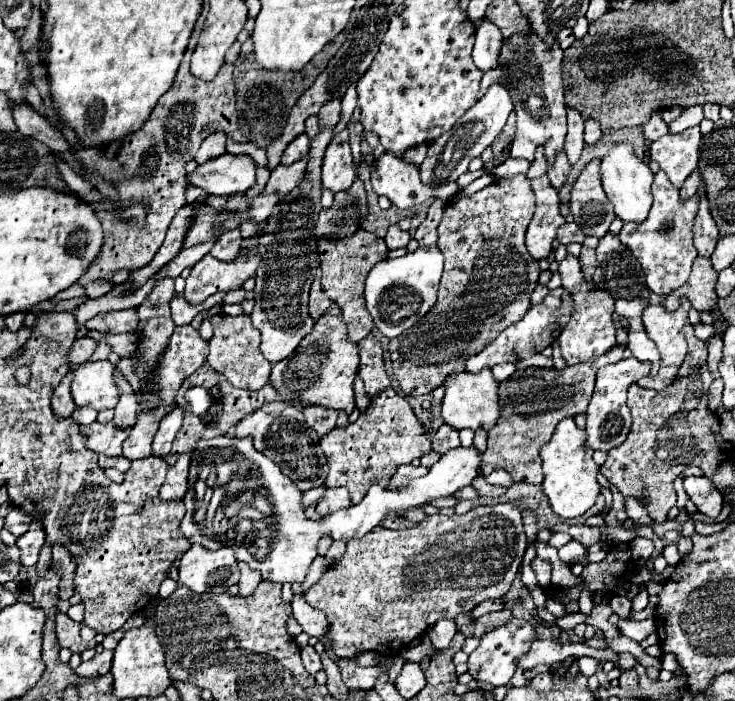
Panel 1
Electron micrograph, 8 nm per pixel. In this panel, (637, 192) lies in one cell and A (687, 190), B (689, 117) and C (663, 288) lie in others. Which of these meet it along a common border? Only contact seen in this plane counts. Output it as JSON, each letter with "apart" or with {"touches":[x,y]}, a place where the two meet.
{"A":"apart","B":"apart","C":{"touches":[650,207]}}

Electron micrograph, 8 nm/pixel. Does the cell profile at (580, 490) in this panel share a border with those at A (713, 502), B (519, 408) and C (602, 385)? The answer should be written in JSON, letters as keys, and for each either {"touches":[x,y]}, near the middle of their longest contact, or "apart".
{"A":"apart","B":{"touches":[547,444]},"C":{"touches":[587,442]}}

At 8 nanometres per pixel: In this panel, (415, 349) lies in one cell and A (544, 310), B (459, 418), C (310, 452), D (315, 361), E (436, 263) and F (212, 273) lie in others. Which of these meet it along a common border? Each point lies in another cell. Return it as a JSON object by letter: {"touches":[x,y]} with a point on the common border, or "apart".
{"A":{"touches":[495,337]},"B":{"touches":[453,374]},"C":"apart","D":"apart","E":{"touches":[437,295]},"F":"apart"}

